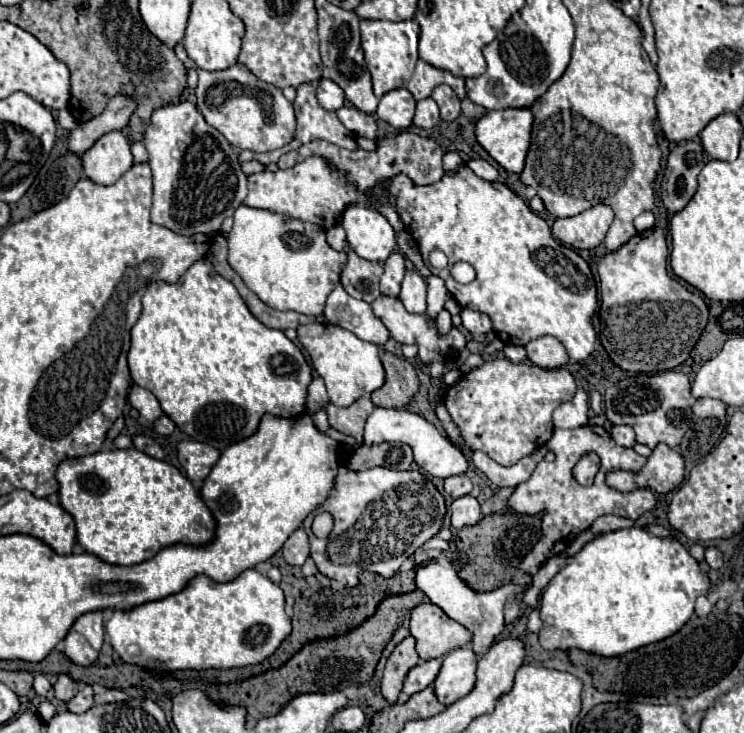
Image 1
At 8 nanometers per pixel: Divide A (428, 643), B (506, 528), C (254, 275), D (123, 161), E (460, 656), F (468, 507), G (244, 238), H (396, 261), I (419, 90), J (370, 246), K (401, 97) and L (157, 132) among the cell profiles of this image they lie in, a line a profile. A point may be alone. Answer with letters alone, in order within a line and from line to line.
A
B
C G
D
E
F
H
I
J
K
L

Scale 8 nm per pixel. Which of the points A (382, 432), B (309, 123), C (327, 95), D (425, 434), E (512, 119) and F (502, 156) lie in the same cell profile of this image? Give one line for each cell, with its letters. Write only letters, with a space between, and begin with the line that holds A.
A D
B
C
E F

